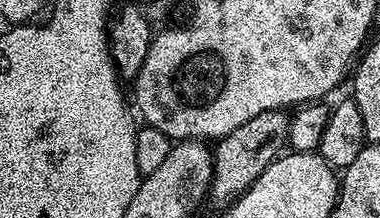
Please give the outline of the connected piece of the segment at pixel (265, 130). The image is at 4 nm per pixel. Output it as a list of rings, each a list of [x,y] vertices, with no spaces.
[[[277,109],[259,113],[256,117],[252,117],[252,121],[244,121],[240,129],[232,129],[232,133],[217,140],[212,147],[214,175],[210,179],[209,194],[230,201],[247,191],[258,180],[260,173],[264,173],[266,166],[278,158],[287,142],[289,130],[290,120],[287,112]]]

